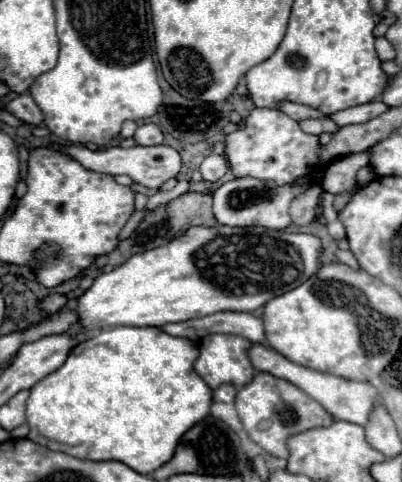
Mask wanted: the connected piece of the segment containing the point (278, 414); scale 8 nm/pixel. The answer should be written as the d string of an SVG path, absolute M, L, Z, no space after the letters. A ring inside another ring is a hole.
M256 373L252 383L244 385L238 391L234 405L236 405L236 401L238 401L238 417L242 421L244 431L248 433L248 437L254 443L258 443L266 453L270 453L274 457L282 457L282 459L288 457L286 439L290 435L308 431L310 427L328 427L332 423L332 417L318 401L314 401L310 395L306 395L296 385L292 385L284 379L278 379L270 373Z

